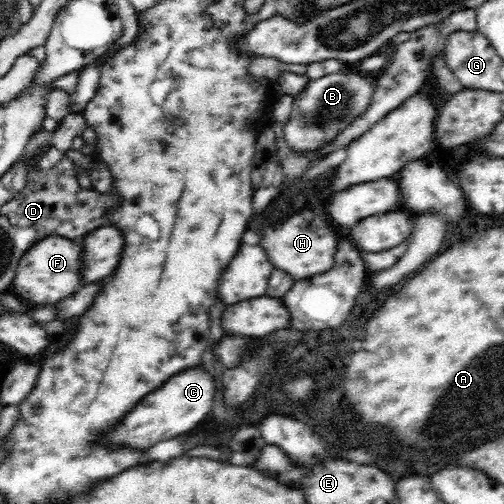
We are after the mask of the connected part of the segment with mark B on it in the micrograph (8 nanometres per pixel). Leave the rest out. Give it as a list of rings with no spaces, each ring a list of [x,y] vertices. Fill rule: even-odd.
[[[343,69],[336,74],[310,79],[307,86],[293,96],[291,117],[283,126],[286,141],[298,151],[317,149],[368,106],[373,86],[372,81],[362,77],[362,73],[360,77],[357,71],[350,74]]]

